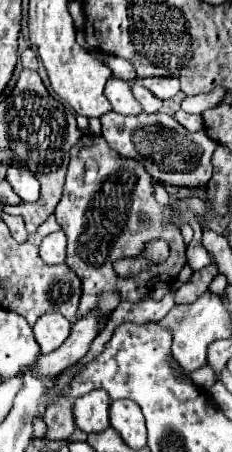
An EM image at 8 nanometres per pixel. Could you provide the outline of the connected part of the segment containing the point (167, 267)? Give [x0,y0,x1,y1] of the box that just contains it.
[54,135,186,315]

